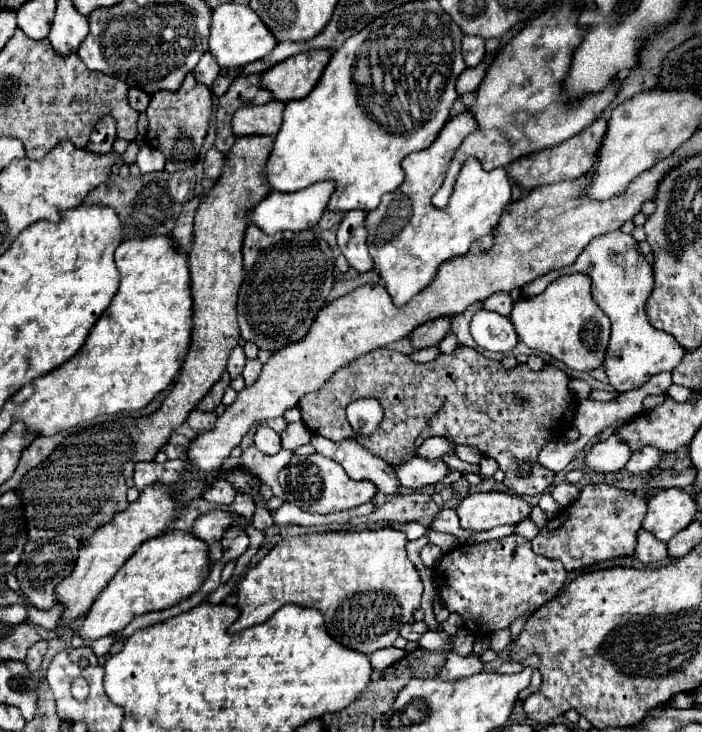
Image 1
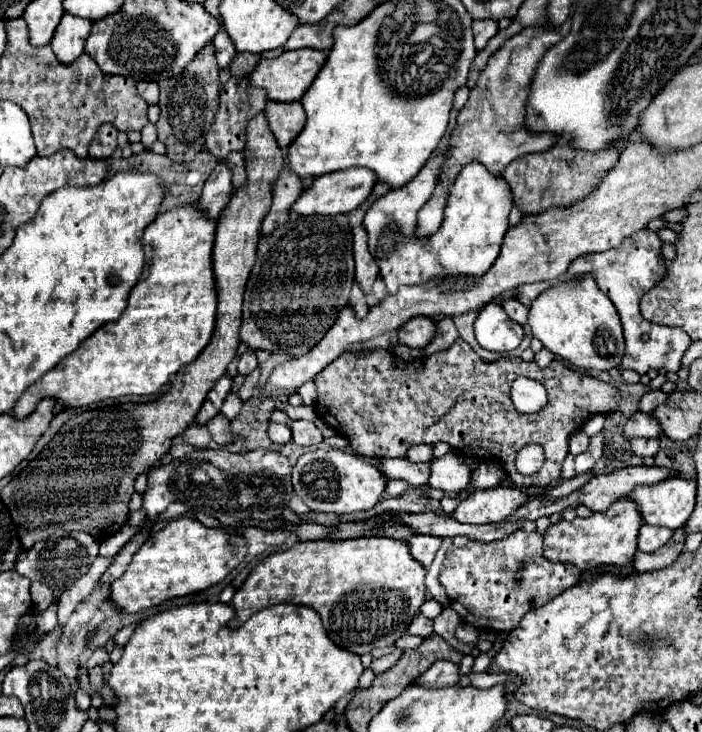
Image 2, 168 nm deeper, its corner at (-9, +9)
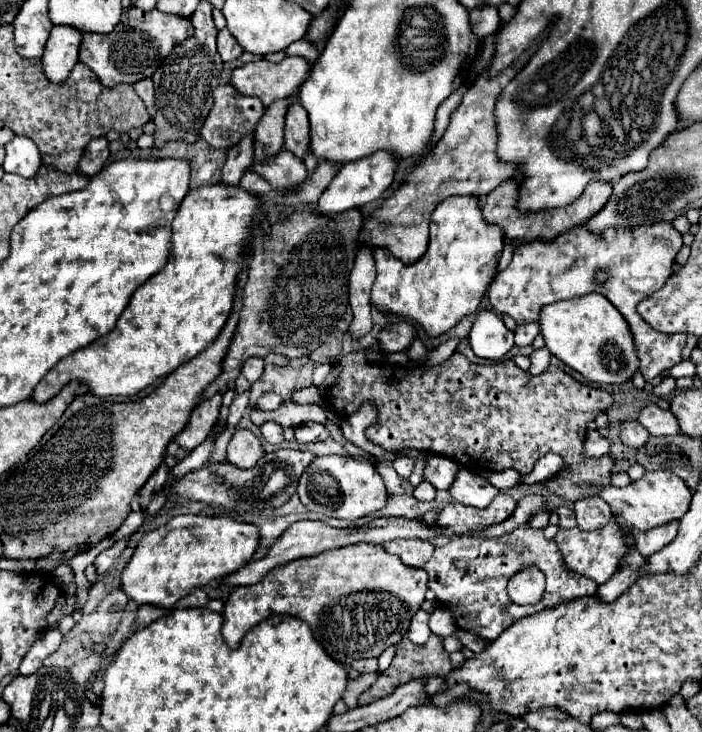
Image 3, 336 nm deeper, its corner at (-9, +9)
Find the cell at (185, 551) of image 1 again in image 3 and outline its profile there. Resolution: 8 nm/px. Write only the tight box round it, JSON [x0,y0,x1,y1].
[121,514,259,610]

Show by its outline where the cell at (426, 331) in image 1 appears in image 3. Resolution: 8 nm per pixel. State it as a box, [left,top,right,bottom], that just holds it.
[379,322,415,352]

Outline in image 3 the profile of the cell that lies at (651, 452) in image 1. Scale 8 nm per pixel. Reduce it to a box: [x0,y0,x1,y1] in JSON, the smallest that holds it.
[621,422,649,448]

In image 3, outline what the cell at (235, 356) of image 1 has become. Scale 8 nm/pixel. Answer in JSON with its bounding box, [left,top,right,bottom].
[241,358,265,382]

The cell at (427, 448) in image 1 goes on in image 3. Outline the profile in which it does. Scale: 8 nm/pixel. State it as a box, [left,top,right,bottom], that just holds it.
[393,456,415,478]

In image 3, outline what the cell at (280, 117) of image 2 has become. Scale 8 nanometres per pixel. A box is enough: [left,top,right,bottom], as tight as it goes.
[285,102,309,158]

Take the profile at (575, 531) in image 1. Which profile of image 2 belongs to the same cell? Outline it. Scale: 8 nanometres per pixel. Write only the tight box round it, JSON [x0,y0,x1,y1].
[543,498,643,570]

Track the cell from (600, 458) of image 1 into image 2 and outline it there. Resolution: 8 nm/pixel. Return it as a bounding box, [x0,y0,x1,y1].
[625,412,663,440]

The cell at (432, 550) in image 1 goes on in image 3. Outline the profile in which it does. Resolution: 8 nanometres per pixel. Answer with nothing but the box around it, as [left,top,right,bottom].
[383,538,435,568]

